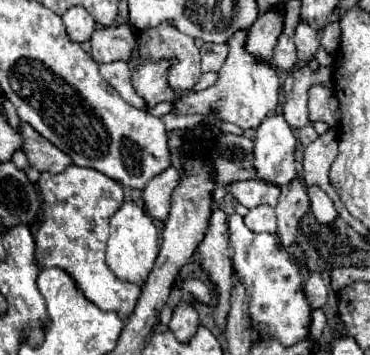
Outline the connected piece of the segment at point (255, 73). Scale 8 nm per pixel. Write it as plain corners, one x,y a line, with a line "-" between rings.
237,31
227,41
229,57
219,71
217,83
199,93
193,93
193,91
185,93
179,101
173,103
175,115
187,115
187,113
205,115
215,111
221,121
235,123
241,129
257,129
261,125
267,113
273,111
279,103
279,79
275,69
269,63
259,63
253,55
245,51
245,37
247,37
247,31

